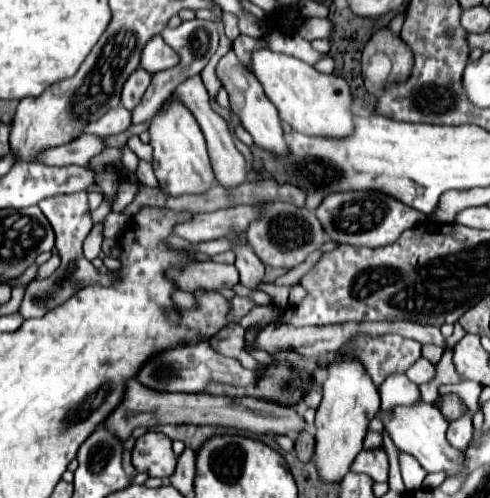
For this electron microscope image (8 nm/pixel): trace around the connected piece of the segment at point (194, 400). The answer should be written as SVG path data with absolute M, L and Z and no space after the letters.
M129 380L127 390L123 396L123 402L117 406L117 410L105 420L105 426L109 432L115 432L119 440L127 440L131 432L137 426L155 426L155 424L225 424L235 426L241 430L249 430L255 434L291 434L291 432L303 432L305 420L303 416L289 406L253 398L253 396L241 396L241 398L229 398L229 396L211 396L207 392L201 394L173 394L173 392L155 392L139 380Z

